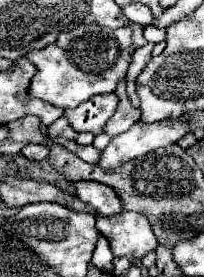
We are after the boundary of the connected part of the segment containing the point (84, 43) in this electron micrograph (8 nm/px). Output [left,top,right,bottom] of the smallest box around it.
[26,24,134,108]

